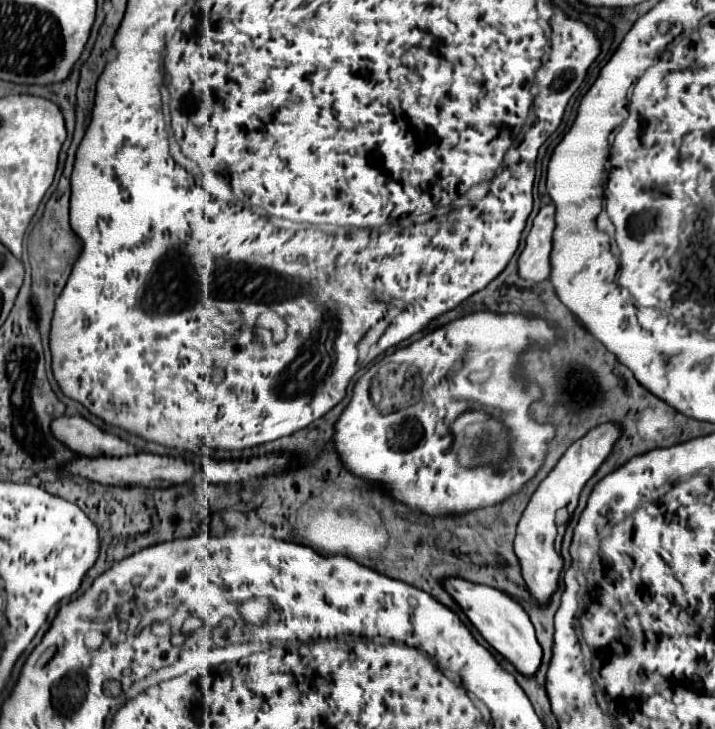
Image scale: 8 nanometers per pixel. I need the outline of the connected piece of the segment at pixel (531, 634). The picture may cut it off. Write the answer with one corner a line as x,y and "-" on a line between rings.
451,580
451,596
455,596
457,604
481,632
481,636
523,676
535,676
539,672
543,650
535,638
535,628
523,608
511,600
511,596
495,588
483,588
481,584
467,584
465,580

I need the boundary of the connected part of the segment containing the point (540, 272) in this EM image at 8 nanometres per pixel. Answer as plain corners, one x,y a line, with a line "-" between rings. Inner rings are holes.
547,204
539,210
533,220
533,228
525,240
525,248
519,254
517,270
523,280
543,282
549,276
549,252
551,252
551,234
555,228
555,208

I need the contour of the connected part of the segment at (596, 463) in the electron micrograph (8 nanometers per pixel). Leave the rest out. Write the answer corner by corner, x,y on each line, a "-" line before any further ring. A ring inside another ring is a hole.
601,424
599,428
587,432
587,436
583,436
575,444
571,444
571,448
563,454
563,458
549,472
549,476
537,486
537,490
533,492
533,496
521,516
521,522
517,526
515,550
517,550
519,564
521,564
523,580
529,588
533,600
539,606
547,606
553,592
557,590
559,572
563,568
561,540
563,540
563,534
565,534
565,528
569,522
569,514
571,514
571,510
577,508
577,500
579,500
579,494
581,494
585,482
603,464
603,460
611,452
617,438
619,438
619,432
615,432
615,424
-
561,512
567,512
563,522
559,518

